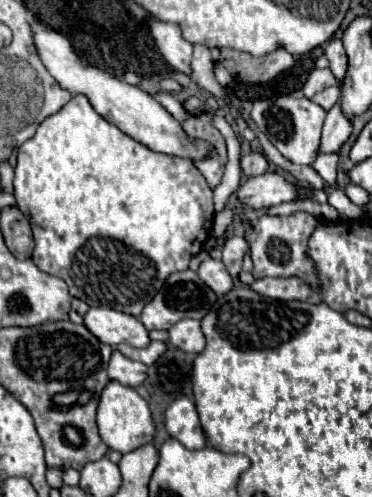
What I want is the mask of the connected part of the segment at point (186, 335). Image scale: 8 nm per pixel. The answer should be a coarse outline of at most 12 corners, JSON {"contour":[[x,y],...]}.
{"contour":[[180,320],[168,334],[174,346],[200,354],[206,338],[198,320]]}

